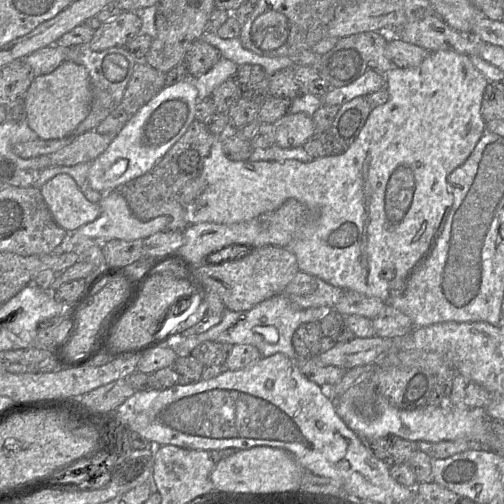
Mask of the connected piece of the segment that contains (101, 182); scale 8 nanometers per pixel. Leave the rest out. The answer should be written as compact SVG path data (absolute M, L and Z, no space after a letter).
M191 78L165 86L131 116L108 148L91 162L88 174L89 187L101 193L115 191L150 171L195 120L197 102L198 92Z

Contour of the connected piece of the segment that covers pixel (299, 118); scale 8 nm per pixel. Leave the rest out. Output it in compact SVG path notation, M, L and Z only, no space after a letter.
M303 112L288 113L273 123L275 144L282 148L295 148L315 133L312 116Z

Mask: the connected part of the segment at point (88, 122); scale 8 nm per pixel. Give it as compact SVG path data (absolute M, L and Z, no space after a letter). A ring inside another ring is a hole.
M76 45L66 48L66 60L84 66L90 76L92 102L88 116L73 131L74 137L85 132L95 131L96 127L116 108L123 99L137 59L124 46L93 51L88 45Z

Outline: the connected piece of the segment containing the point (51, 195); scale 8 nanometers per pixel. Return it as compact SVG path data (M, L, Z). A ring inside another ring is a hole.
M68 174L56 175L40 191L54 221L67 232L75 232L101 214L100 205L88 201Z

